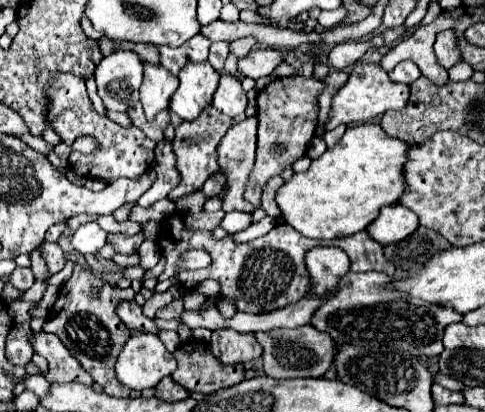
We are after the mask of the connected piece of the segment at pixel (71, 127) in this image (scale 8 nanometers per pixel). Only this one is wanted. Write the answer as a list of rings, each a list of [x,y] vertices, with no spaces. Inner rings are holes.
[[[58,73],[58,79],[52,83],[48,91],[48,121],[52,129],[62,137],[66,145],[72,145],[78,137],[82,135],[92,135],[98,139],[100,149],[94,155],[82,155],[78,151],[70,153],[70,167],[84,175],[84,177],[98,177],[104,179],[106,183],[112,183],[120,177],[136,179],[142,177],[150,165],[154,163],[154,147],[148,137],[138,127],[120,127],[108,117],[102,117],[94,111],[88,95],[86,95],[86,85],[84,79],[70,75],[70,73]],[[92,173],[92,175],[86,175]]]

